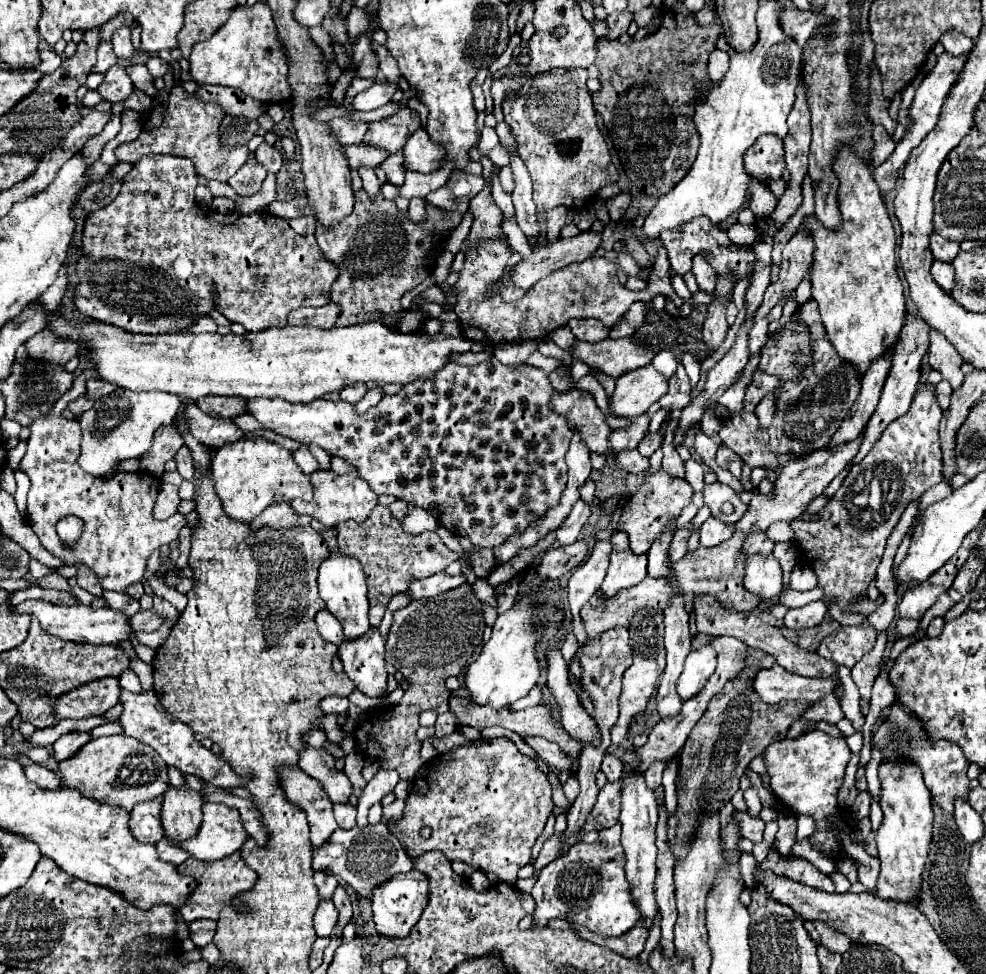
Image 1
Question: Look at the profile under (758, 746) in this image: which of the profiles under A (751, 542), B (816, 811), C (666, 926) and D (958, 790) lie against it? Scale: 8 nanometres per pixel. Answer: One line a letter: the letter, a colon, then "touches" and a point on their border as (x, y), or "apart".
A: apart
B: touches (773, 742)
C: touches (666, 840)
D: apart

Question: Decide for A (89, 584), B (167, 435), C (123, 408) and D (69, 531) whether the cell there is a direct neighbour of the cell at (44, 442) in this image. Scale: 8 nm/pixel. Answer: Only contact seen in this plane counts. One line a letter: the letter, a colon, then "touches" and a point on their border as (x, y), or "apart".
A: touches (95, 575)
B: touches (150, 474)
C: touches (79, 454)
D: touches (79, 536)

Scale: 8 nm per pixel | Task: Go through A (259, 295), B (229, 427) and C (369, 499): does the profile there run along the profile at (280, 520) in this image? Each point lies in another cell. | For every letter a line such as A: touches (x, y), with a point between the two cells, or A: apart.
A: apart
B: apart
C: touches (298, 513)

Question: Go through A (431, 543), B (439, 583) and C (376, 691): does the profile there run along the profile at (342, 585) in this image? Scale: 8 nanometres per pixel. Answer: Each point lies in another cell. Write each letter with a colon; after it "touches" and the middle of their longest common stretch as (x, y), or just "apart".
A: touches (365, 579)
B: apart
C: touches (359, 636)

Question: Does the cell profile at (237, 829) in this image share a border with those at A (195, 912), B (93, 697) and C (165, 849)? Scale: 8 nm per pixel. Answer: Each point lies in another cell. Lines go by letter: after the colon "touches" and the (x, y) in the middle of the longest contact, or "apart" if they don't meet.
A: touches (216, 859)
B: apart
C: touches (179, 847)

